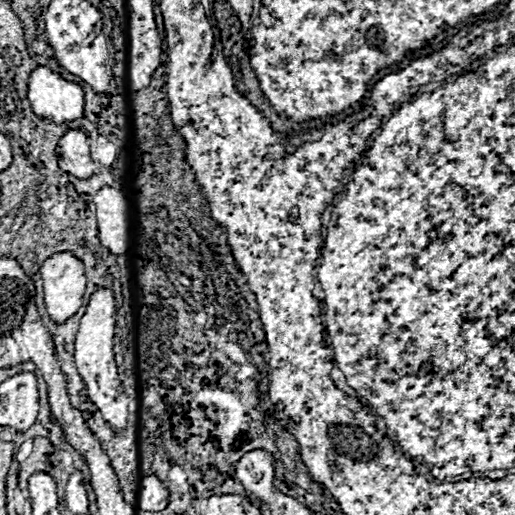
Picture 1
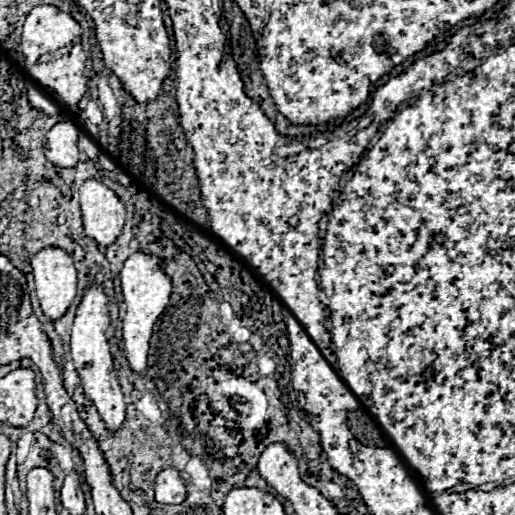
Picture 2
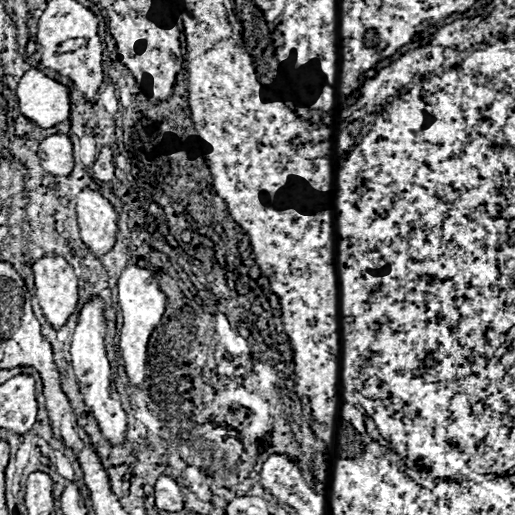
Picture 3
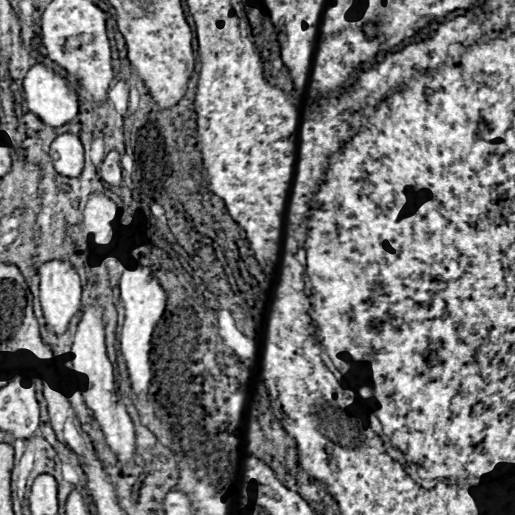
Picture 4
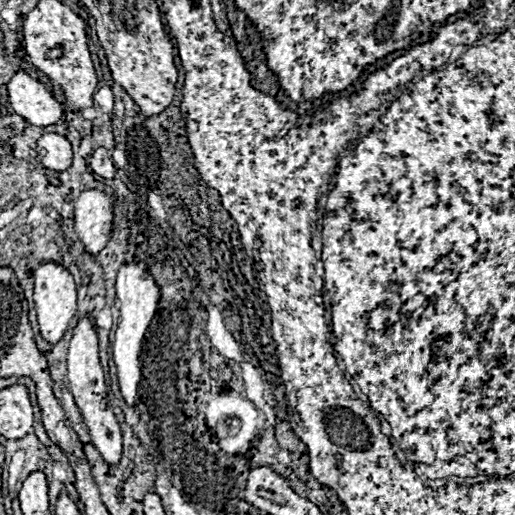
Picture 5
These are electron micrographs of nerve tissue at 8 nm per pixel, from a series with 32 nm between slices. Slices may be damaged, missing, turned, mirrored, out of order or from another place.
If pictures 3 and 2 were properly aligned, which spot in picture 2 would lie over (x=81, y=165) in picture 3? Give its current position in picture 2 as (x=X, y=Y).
(x=85, y=156)

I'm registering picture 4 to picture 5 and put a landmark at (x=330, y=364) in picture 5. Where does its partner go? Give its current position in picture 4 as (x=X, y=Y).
(x=311, y=353)

